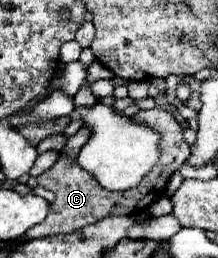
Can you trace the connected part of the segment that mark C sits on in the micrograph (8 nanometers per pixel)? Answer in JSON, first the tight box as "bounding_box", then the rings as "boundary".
{"bounding_box":[24,109,190,239],"boundary":[[[150,109],[150,111],[140,111],[136,115],[136,119],[148,123],[152,129],[160,131],[162,133],[162,157],[160,161],[152,167],[152,171],[142,179],[142,183],[134,189],[128,189],[128,191],[108,191],[104,187],[100,187],[100,183],[96,183],[96,179],[92,177],[92,173],[84,171],[78,163],[76,163],[76,155],[80,151],[80,147],[86,143],[90,131],[86,129],[80,129],[74,137],[70,137],[64,145],[64,149],[60,151],[58,155],[58,161],[46,169],[42,175],[38,175],[38,185],[42,185],[44,189],[50,189],[54,191],[56,199],[54,203],[50,205],[50,213],[48,217],[44,219],[44,223],[38,223],[36,227],[32,227],[24,237],[26,239],[34,239],[34,237],[48,237],[48,235],[62,235],[62,233],[72,233],[72,231],[78,231],[86,225],[92,225],[108,215],[138,215],[142,213],[148,205],[152,205],[156,199],[160,199],[164,193],[166,193],[166,185],[168,185],[168,179],[174,171],[180,169],[180,165],[188,159],[190,155],[190,145],[184,141],[184,129],[180,125],[180,121],[168,113],[168,111],[162,111],[162,109]]]}

